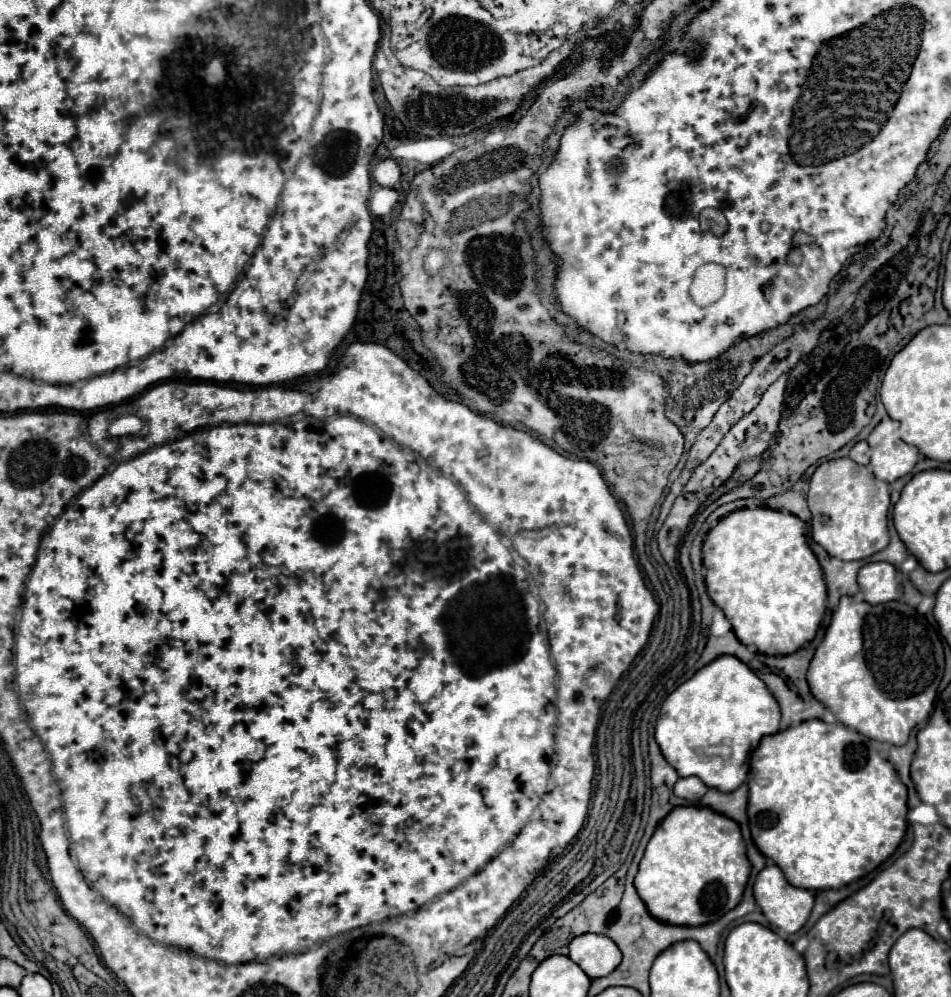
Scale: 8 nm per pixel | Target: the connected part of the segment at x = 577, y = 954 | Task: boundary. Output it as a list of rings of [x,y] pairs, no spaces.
[[[585,934],[569,944],[569,958],[593,980],[611,974],[621,964],[621,950],[609,936]]]

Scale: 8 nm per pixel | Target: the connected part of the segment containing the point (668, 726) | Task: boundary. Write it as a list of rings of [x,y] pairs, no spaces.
[[[719,656],[701,670],[695,672],[693,678],[683,682],[677,690],[673,690],[661,706],[655,740],[665,756],[665,760],[677,770],[679,776],[697,776],[709,788],[717,788],[721,792],[731,792],[739,788],[747,780],[749,772],[749,756],[757,748],[759,740],[767,734],[779,732],[779,704],[765,686],[765,682],[751,672],[739,658],[735,656]]]

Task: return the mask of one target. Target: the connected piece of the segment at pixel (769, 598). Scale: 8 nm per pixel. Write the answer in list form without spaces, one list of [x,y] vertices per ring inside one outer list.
[[[743,508],[731,512],[709,530],[703,542],[703,566],[707,568],[705,582],[711,600],[725,612],[735,636],[743,644],[755,646],[763,654],[785,656],[815,638],[825,614],[827,588],[821,566],[807,544],[805,522],[799,516],[771,508]]]

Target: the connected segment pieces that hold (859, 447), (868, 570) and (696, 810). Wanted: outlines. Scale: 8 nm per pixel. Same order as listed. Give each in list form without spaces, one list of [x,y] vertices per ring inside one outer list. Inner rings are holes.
[[[857,442],[851,452],[849,452],[849,458],[855,460],[857,464],[869,464],[869,458],[871,458],[871,448],[867,442]]]
[[[869,562],[859,572],[859,588],[869,604],[881,604],[889,600],[899,600],[903,596],[903,586],[899,584],[897,570],[889,562]]]
[[[679,806],[651,836],[635,876],[635,888],[653,918],[675,926],[701,926],[739,904],[749,872],[751,864],[735,820],[711,808]]]

